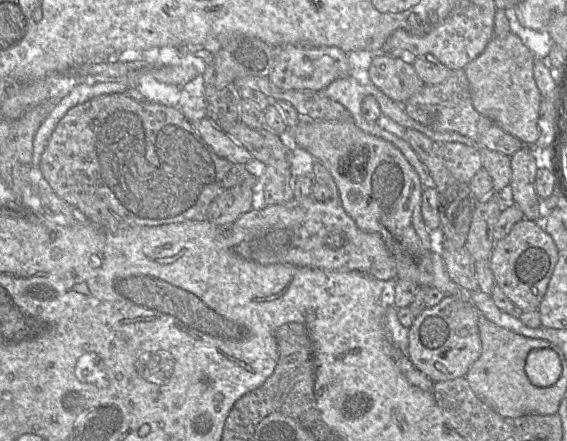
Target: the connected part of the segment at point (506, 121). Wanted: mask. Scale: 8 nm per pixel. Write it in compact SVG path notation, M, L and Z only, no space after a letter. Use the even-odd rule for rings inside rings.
M509 32L504 37L493 36L484 51L464 68L474 108L505 132L518 138L523 145L533 145L539 138L538 117L541 93L534 78L534 62L535 56L530 49L517 35Z

